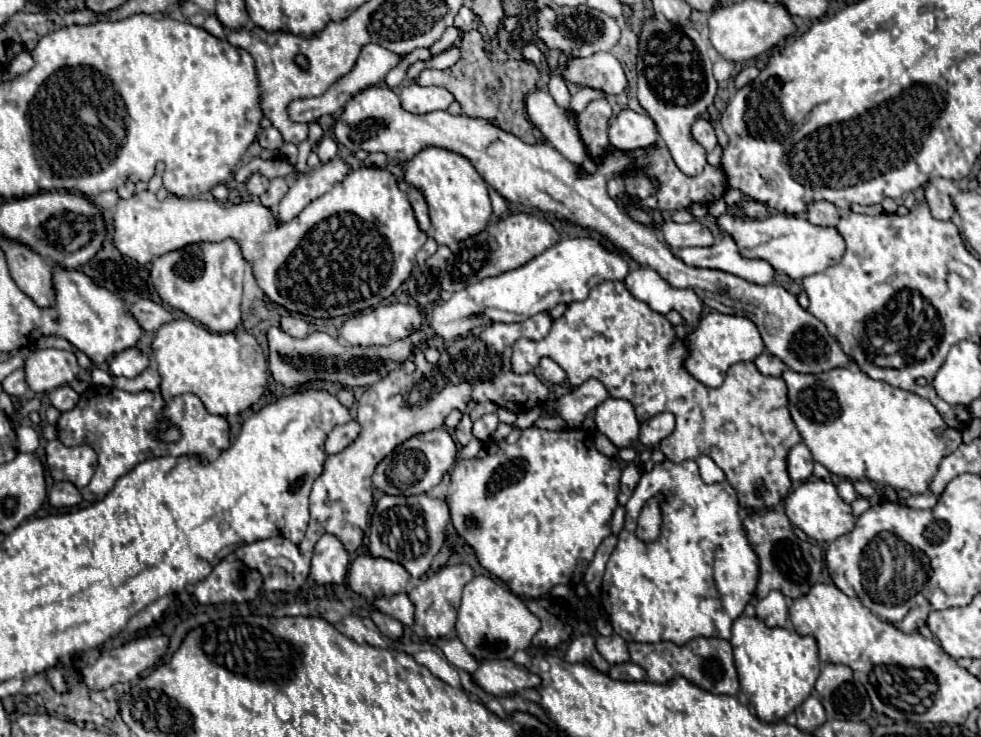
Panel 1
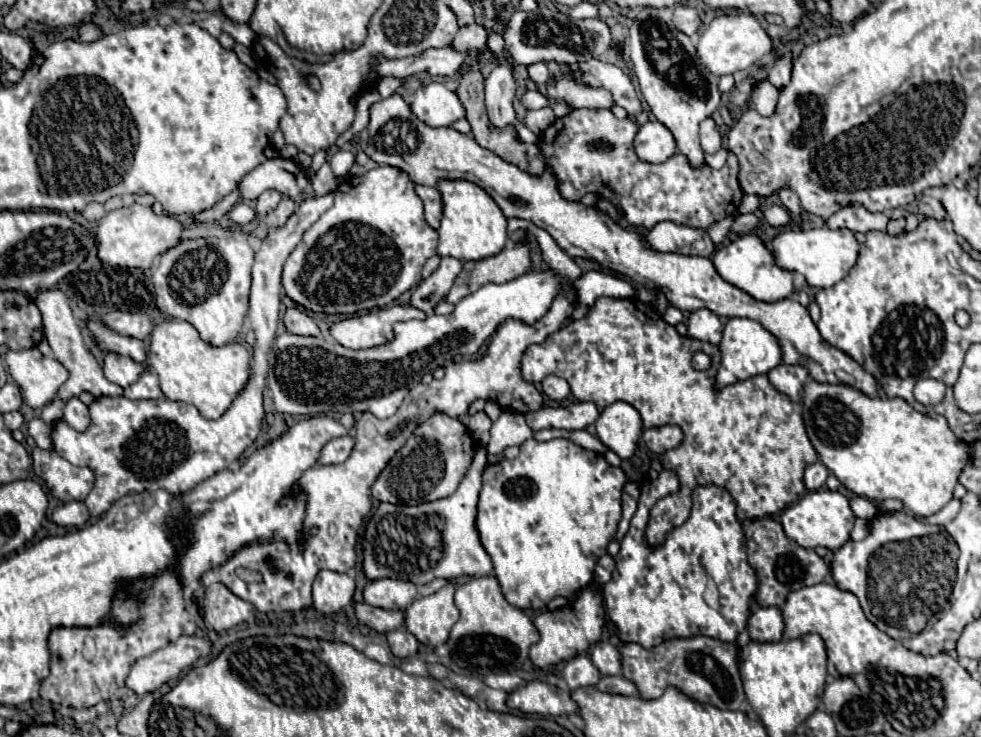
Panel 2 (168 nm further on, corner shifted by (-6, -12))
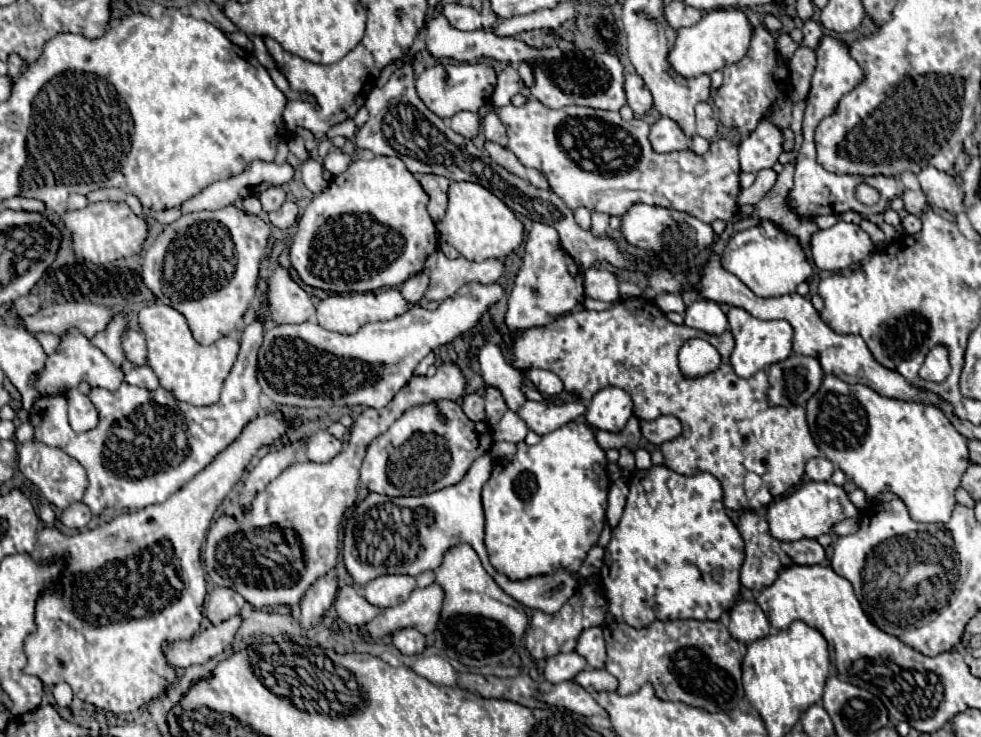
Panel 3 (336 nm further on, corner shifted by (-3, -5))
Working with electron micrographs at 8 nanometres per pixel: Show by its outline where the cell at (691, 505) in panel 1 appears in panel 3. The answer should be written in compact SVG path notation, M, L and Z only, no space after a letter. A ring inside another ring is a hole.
M652 466L648 470L636 470L630 480L628 480L628 488L630 494L626 498L626 506L624 506L624 514L618 522L616 528L612 528L612 540L608 542L608 546L604 548L604 568L600 572L600 580L602 580L602 590L604 590L604 598L608 598L608 608L614 614L616 620L624 620L626 624L634 626L634 628L644 628L648 626L648 622L656 620L680 620L680 618L694 618L694 620L719 620L723 613L729 611L732 604L738 598L740 584L740 568L744 562L744 542L738 532L738 529L732 520L726 516L724 512L724 504L722 504L722 490L720 490L720 482L716 482L716 478L712 478L712 474L700 472L694 476L682 476L676 474L672 470L668 470L666 466ZM722 566L724 568L724 578L721 583L716 583L710 576L710 570Z

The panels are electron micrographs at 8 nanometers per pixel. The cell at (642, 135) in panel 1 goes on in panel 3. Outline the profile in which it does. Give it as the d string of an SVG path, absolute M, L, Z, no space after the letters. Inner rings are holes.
M662 116L650 128L650 142L656 152L674 152L674 150L688 150L692 140L672 118Z

